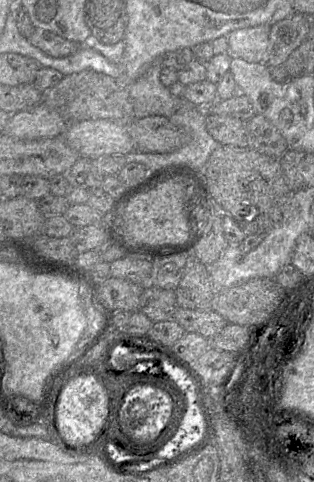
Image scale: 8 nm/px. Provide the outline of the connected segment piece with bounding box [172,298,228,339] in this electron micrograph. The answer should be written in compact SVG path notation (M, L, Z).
M176 298L176 308L174 312L174 317L172 317L172 319L176 321L180 326L182 326L187 333L197 333L207 339L212 339L228 324L228 322L213 309L190 310L190 309L184 309L184 308L178 307L177 298Z

